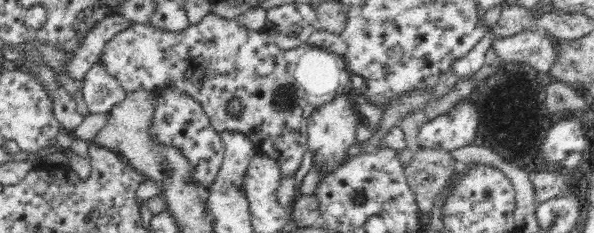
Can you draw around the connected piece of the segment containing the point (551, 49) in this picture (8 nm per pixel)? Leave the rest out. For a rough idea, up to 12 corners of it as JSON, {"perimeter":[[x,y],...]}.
{"perimeter":[[524,32],[493,41],[498,60],[550,72],[558,51],[548,35]]}

